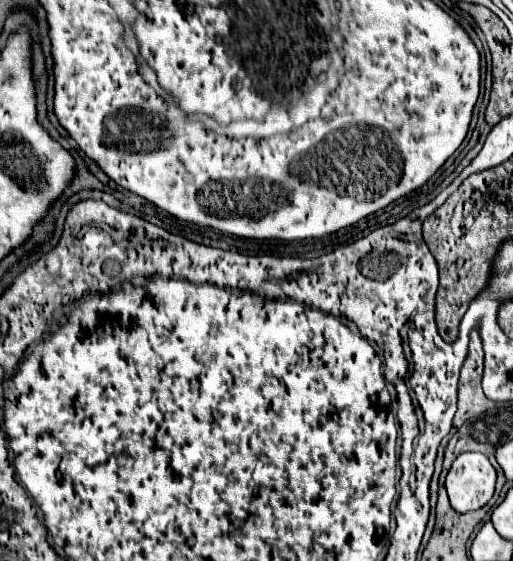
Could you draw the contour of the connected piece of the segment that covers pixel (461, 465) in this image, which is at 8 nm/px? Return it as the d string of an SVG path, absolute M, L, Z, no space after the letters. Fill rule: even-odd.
M459 454L445 480L451 506L461 514L483 508L493 496L495 480L497 472L485 454Z

